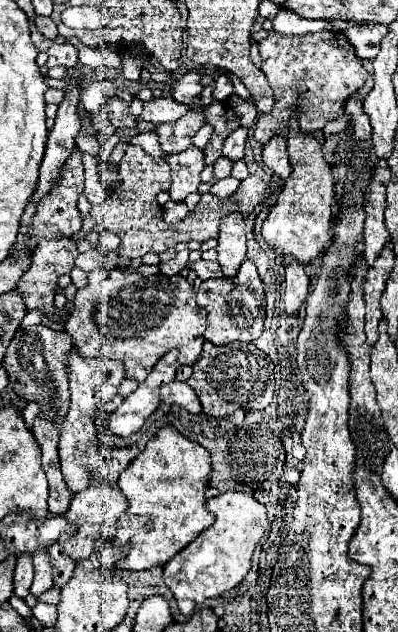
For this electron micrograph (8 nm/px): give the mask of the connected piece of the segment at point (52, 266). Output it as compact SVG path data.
M62 238L62 240L41 240L32 254L32 266L28 269L26 274L20 278L17 283L17 291L24 296L24 302L28 306L28 310L42 310L50 320L58 322L66 318L66 310L56 314L54 312L54 296L58 290L58 278L62 274L70 274L74 268L74 260L78 256L76 250L76 242L70 238Z

